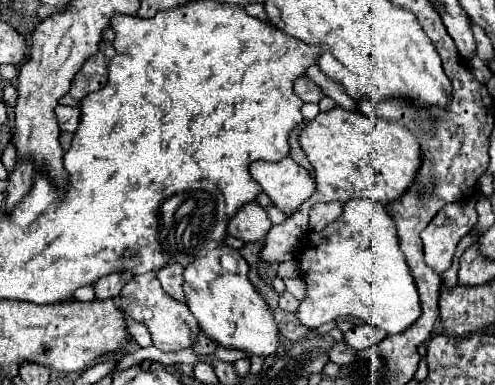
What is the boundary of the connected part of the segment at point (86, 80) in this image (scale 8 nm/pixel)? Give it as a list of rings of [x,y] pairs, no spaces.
[[[101,42],[99,50],[93,56],[89,56],[81,66],[81,70],[75,74],[71,82],[71,90],[59,100],[59,104],[77,108],[81,98],[103,88],[107,82],[107,66],[113,56],[115,56],[115,48],[109,42]]]

